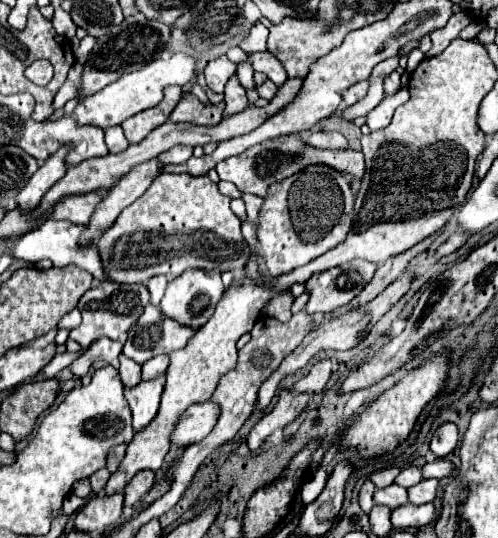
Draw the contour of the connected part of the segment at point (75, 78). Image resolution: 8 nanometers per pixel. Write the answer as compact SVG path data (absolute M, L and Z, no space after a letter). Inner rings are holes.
M73 64L73 66L71 66L69 76L67 76L63 88L61 88L61 90L57 92L57 96L55 96L55 108L57 108L57 110L59 110L61 106L65 106L67 100L77 98L77 94L79 94L79 84L81 84L81 70L83 70L81 64Z

